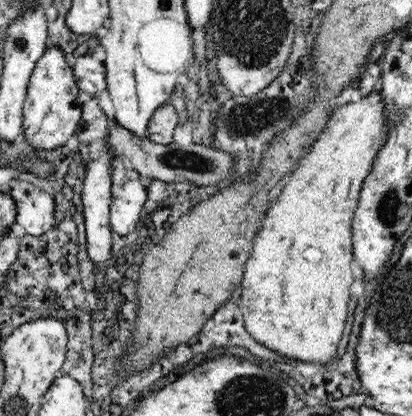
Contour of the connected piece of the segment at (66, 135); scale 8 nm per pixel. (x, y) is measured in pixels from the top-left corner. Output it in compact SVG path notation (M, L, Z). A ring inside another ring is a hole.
M48 46L45 50L27 85L22 134L32 147L50 151L60 145L72 144L83 107L78 101L80 93L73 67L66 63L65 53L58 46Z

